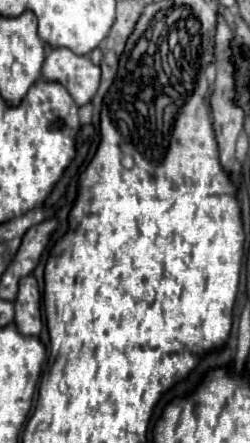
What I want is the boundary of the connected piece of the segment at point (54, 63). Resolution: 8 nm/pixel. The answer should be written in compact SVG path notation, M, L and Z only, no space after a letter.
M67 47L51 49L43 61L43 77L47 81L59 81L67 87L75 103L87 105L99 87L101 69L89 55L75 55Z

